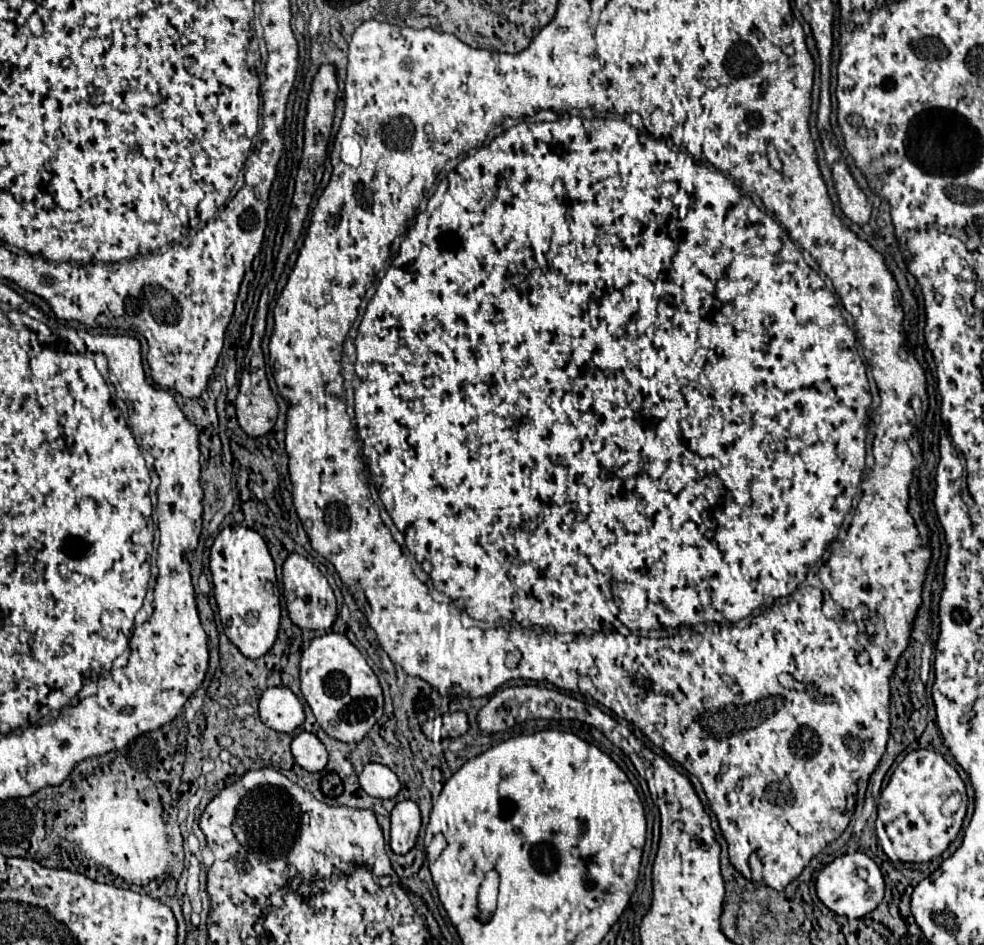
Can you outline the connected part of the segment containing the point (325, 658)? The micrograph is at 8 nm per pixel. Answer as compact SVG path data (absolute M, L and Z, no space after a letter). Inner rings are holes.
M327 633L327 635L315 637L311 645L303 651L301 691L309 707L313 709L317 723L323 727L323 731L343 743L361 741L369 733L369 729L377 723L377 715L383 715L383 691L381 691L379 679L375 677L373 669L367 665L365 657L359 653L359 649L343 633Z

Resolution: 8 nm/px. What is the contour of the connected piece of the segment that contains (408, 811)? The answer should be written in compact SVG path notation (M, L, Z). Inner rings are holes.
M401 801L391 811L391 839L393 853L405 855L413 849L421 827L421 813L415 801Z

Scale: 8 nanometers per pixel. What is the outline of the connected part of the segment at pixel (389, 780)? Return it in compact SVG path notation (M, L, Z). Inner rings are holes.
M367 763L359 775L359 783L367 795L377 799L391 799L399 793L401 787L397 775L381 763Z

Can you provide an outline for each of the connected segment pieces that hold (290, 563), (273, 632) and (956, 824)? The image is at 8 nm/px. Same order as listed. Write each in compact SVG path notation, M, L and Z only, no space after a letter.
M291 553L283 563L283 585L285 585L285 603L289 609L289 617L301 629L329 631L337 617L337 599L333 589L329 587L325 575L303 555Z
M243 525L225 527L211 545L209 569L213 575L213 593L219 605L225 635L245 657L263 657L277 641L281 621L281 605L275 593L275 563L267 543L257 531Z
M911 751L893 771L877 805L878 844L891 861L925 863L939 857L959 835L967 811L965 783L935 751Z

